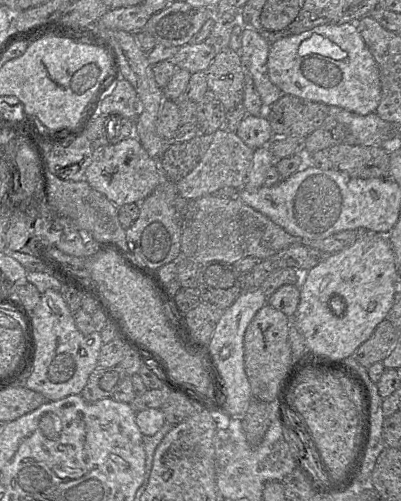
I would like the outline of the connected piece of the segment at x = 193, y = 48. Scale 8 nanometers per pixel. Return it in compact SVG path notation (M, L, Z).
M189 42L177 49L172 62L177 68L186 69L190 73L205 72L217 53L218 50L206 42Z

